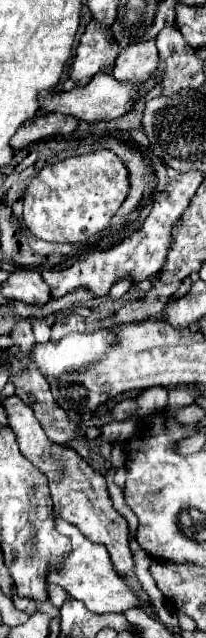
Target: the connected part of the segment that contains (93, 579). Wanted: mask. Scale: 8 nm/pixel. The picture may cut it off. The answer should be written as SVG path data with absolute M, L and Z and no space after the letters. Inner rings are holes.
M57 517L55 521L57 521L57 531L71 539L73 551L61 565L61 571L51 569L51 573L47 577L49 583L61 585L73 599L83 601L85 607L93 613L125 613L127 609L141 609L145 605L139 599L139 595L125 583L125 579L119 577L119 573L115 571L115 567L109 559L105 545L91 543L75 525L65 523L61 517Z

